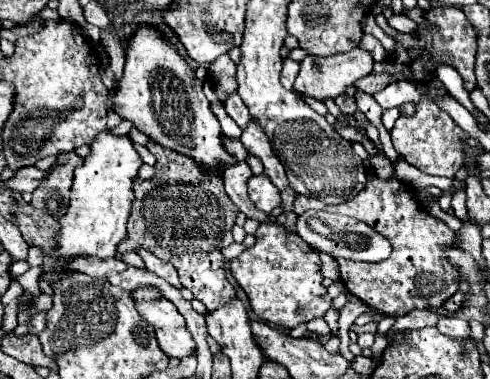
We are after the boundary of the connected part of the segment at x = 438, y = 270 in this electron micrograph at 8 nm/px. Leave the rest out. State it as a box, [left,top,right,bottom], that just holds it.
[293,173,459,317]

